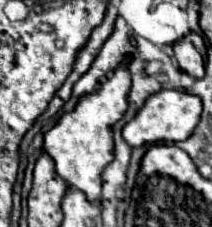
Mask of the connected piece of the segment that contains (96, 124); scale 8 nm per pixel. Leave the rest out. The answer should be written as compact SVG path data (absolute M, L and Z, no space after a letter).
M120 65L102 87L78 101L74 111L60 117L60 121L44 133L44 151L54 159L56 173L70 187L80 189L90 203L98 201L102 195L102 169L114 159L114 139L112 127L122 119L128 107L130 73L126 65Z

